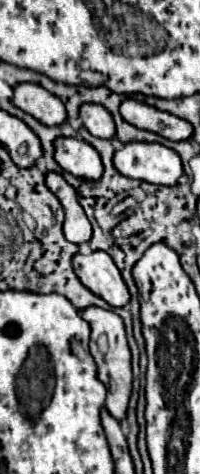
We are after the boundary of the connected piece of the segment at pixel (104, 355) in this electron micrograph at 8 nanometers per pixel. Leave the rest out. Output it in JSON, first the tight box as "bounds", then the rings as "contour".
{"bounds":[82,306,132,422],"contour":[[[90,306],[86,310],[82,310],[82,318],[90,324],[92,334],[90,334],[90,352],[96,358],[96,366],[98,366],[98,376],[102,380],[102,384],[108,390],[106,396],[106,410],[110,412],[110,416],[114,416],[118,422],[126,418],[128,412],[128,400],[132,394],[132,366],[130,366],[130,348],[128,348],[128,340],[126,340],[126,332],[124,332],[124,324],[122,318],[110,310],[102,310],[96,306]]]}

